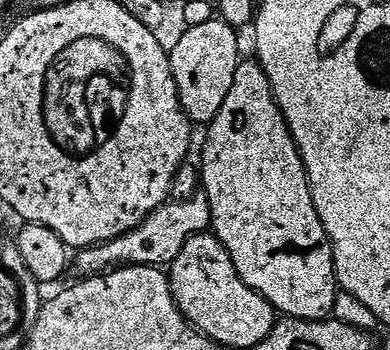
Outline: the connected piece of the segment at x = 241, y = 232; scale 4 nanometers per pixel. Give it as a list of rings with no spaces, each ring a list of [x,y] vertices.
[[[257,60],[239,61],[232,89],[207,130],[210,131],[206,134],[200,161],[201,189],[210,201],[212,233],[224,244],[228,256],[232,256],[232,264],[242,282],[264,296],[279,315],[309,322],[329,319],[340,293],[334,271],[334,249],[316,212],[310,181],[290,125],[280,112],[272,84]]]

